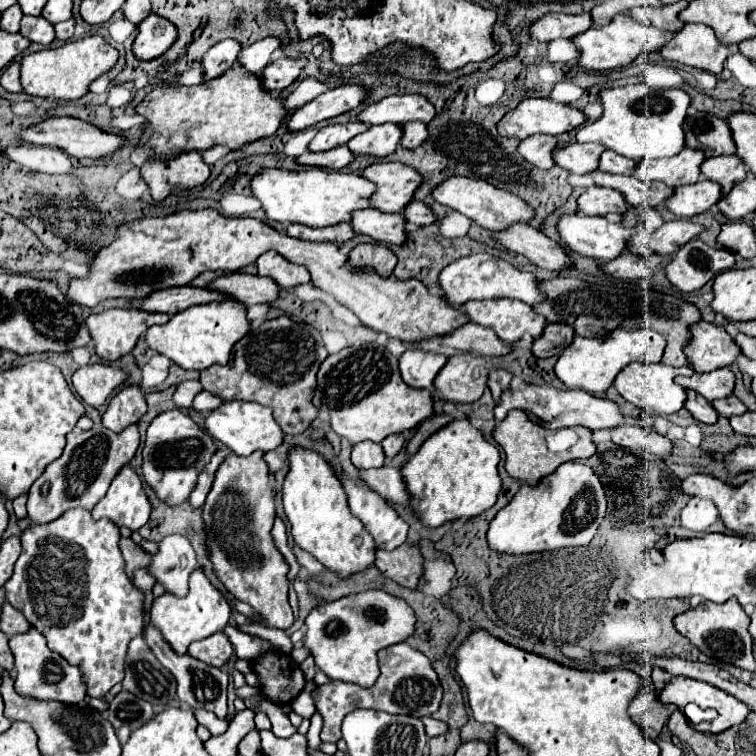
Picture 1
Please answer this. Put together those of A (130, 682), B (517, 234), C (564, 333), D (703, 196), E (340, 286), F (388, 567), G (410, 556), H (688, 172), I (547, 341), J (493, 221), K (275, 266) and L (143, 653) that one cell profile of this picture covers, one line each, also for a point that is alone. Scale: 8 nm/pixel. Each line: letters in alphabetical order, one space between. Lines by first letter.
A L
B
C I
D
E
F G
H
J
K

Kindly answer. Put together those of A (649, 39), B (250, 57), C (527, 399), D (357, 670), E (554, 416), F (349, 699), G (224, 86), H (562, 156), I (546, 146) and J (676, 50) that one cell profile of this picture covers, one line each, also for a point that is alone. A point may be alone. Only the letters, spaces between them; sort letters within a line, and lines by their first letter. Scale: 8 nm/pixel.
A
B
C E
D
F
G
H
I
J

